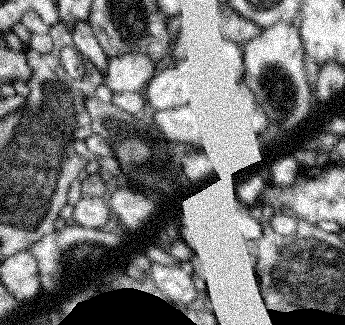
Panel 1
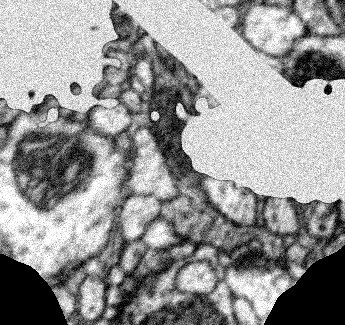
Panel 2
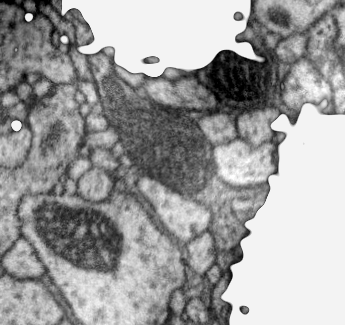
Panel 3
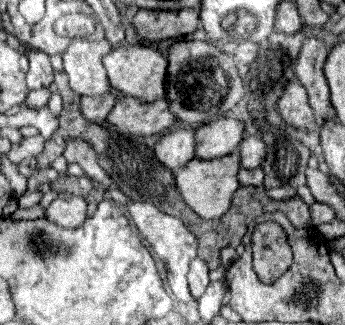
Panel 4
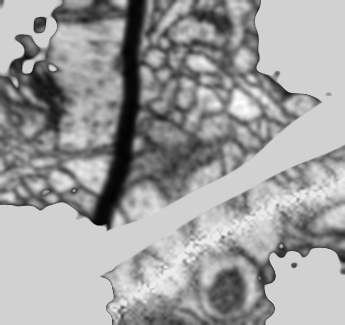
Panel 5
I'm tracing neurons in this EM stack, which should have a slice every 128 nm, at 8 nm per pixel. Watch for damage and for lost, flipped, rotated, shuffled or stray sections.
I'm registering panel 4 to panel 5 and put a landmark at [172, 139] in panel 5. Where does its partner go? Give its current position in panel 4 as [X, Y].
[97, 171]

